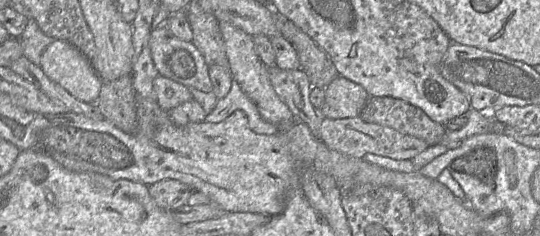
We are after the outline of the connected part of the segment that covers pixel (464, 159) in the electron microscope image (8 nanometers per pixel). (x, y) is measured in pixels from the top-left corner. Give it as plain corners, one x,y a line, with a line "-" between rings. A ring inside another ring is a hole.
476,148
470,153
453,160
449,168
466,172
487,183
493,183
496,171
496,156
491,149

